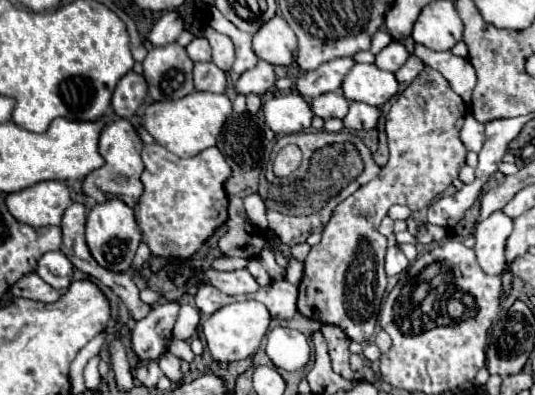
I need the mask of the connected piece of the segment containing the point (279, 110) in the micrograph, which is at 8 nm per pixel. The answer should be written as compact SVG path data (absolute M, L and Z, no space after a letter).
M283 93L263 103L267 127L275 135L289 135L311 127L313 111L299 93Z

